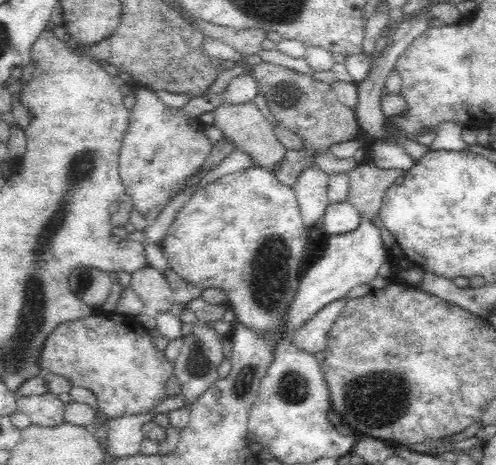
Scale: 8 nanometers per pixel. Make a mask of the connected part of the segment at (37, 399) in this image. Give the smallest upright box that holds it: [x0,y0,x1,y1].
[16,392,64,427]

